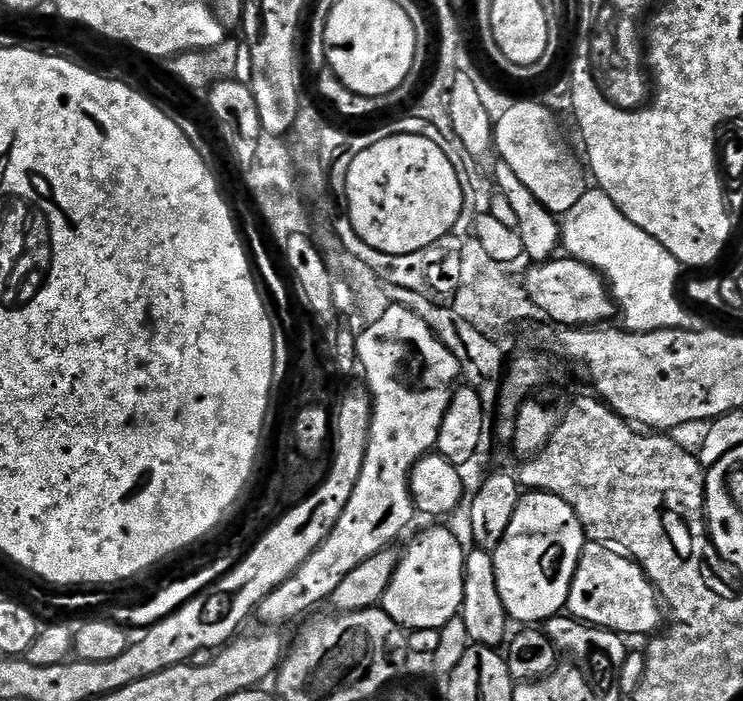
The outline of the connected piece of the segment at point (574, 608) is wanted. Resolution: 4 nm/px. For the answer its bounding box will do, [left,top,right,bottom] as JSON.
[567,543,662,638]

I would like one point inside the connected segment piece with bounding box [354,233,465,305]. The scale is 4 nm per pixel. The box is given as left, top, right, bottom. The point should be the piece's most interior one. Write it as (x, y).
(435, 272)

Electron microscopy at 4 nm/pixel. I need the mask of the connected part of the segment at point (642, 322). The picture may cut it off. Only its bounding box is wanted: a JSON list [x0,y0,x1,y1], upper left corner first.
[560,186,695,332]

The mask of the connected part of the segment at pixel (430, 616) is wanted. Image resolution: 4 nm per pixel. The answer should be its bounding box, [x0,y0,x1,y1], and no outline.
[382,528,466,630]

